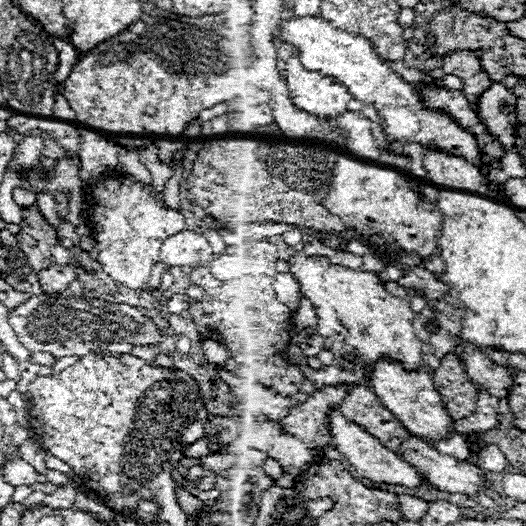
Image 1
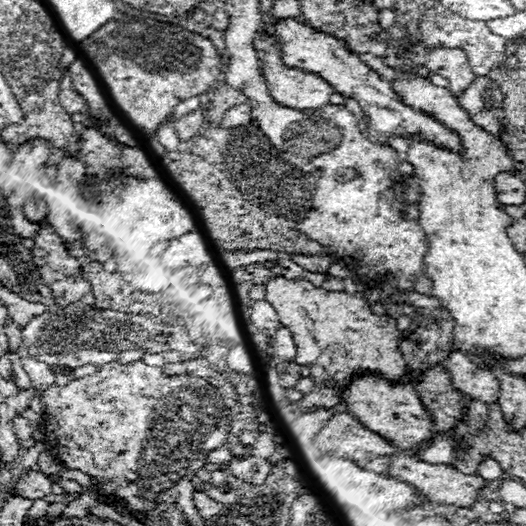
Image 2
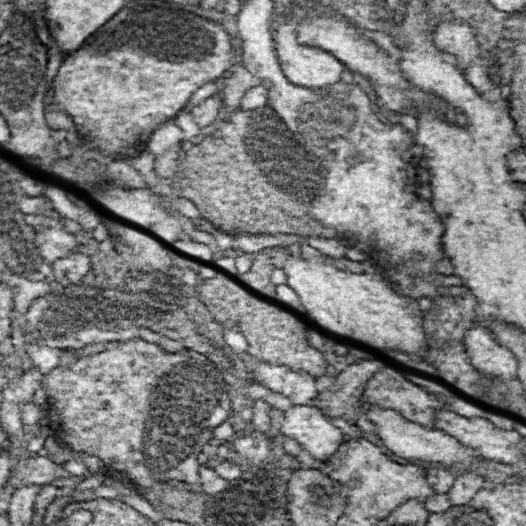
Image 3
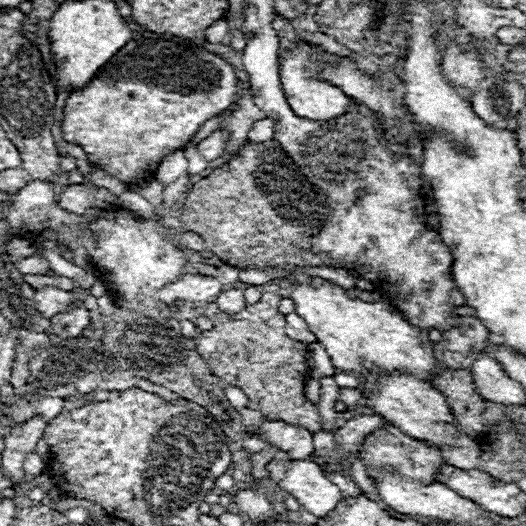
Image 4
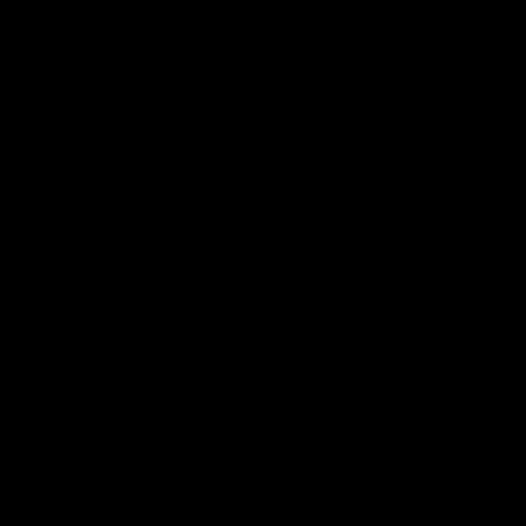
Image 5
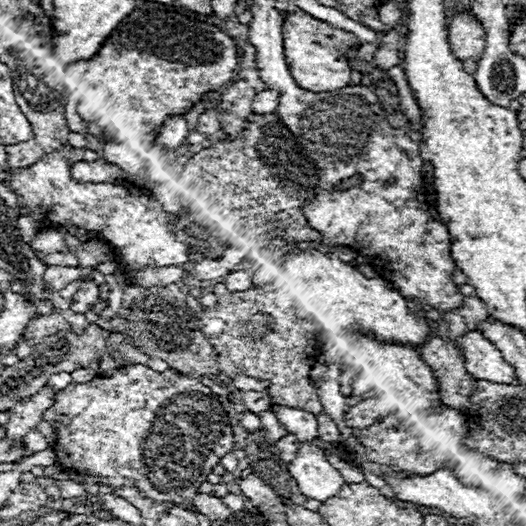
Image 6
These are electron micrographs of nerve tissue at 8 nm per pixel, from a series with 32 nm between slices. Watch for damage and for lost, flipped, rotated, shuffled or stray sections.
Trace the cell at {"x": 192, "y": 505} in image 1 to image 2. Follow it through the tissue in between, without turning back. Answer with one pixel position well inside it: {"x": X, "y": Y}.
{"x": 207, "y": 508}

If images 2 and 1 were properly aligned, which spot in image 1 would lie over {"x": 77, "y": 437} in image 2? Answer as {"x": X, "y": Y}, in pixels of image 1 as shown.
{"x": 60, "y": 426}

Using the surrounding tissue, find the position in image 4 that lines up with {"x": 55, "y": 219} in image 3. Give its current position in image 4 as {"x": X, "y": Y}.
{"x": 52, "y": 277}

